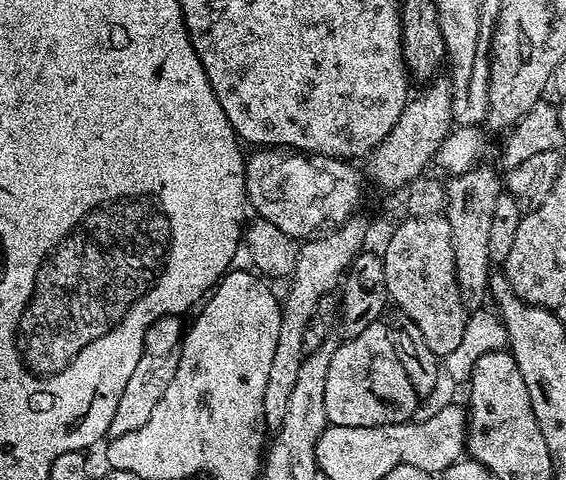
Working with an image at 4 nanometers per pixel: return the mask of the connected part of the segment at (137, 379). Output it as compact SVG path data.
M178 315L162 317L148 327L142 348L144 356L140 359L140 363L136 363L136 371L132 371L132 376L128 378L128 384L124 387L124 395L120 395L116 415L112 415L109 432L111 438L144 427L144 423L148 423L148 418L152 416L156 403L164 399L164 390L168 388L168 383L172 383L172 375L176 375L176 367L180 363L184 336L182 321L183 318Z

